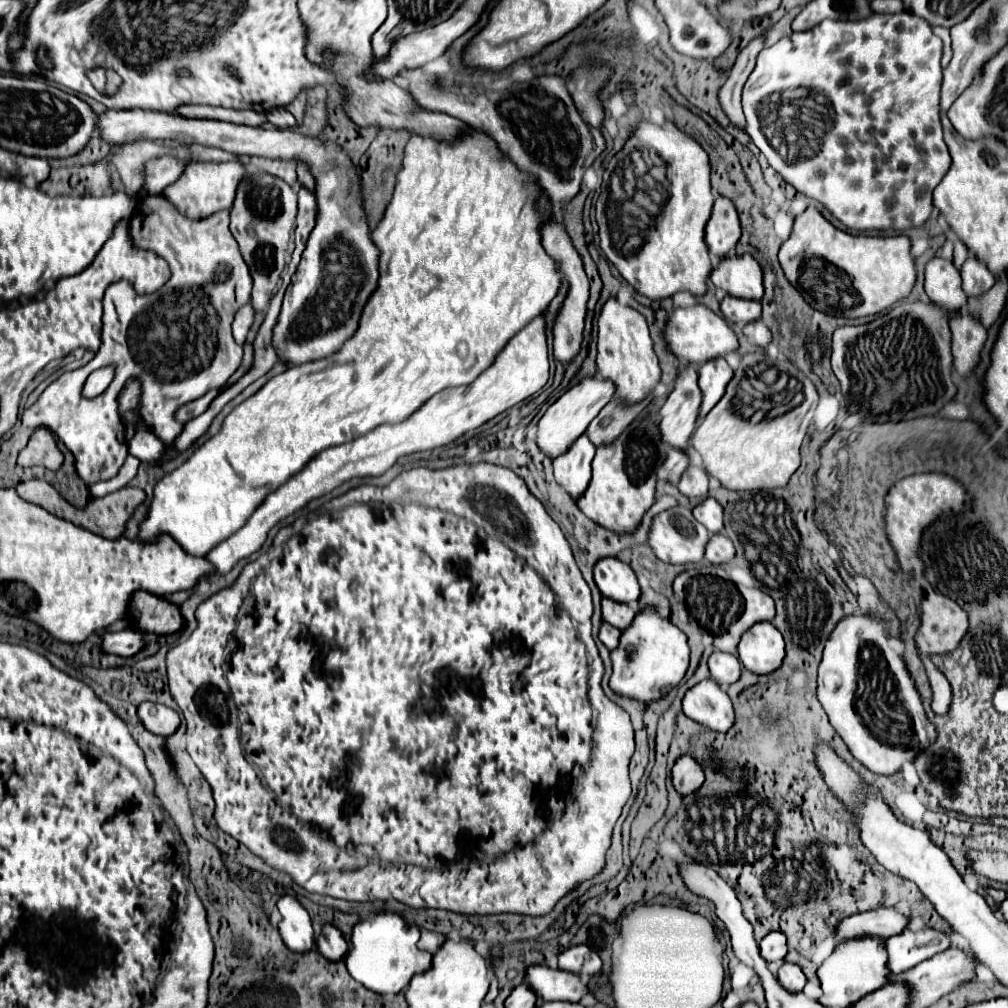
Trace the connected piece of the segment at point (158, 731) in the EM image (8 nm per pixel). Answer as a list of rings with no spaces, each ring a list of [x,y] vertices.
[[[144,702],[138,706],[138,712],[140,712],[138,716],[140,716],[142,724],[156,736],[164,736],[164,738],[172,736],[172,732],[176,732],[180,726],[178,712],[164,704]]]

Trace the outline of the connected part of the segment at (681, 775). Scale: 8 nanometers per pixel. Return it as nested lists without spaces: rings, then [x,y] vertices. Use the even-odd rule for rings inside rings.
[[[684,754],[676,760],[672,768],[672,784],[682,796],[696,792],[704,780],[704,768],[694,760],[692,754]]]

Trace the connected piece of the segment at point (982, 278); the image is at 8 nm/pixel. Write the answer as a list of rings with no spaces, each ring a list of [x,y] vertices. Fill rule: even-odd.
[[[972,254],[964,262],[960,274],[962,274],[962,288],[966,296],[982,296],[994,286],[994,280],[988,268],[984,268],[984,264],[980,264],[980,260],[976,260]]]

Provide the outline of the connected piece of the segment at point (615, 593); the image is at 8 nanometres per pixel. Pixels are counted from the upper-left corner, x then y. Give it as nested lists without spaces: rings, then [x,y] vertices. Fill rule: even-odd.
[[[604,558],[594,566],[594,580],[604,598],[614,602],[638,602],[640,584],[634,570],[618,558]]]

